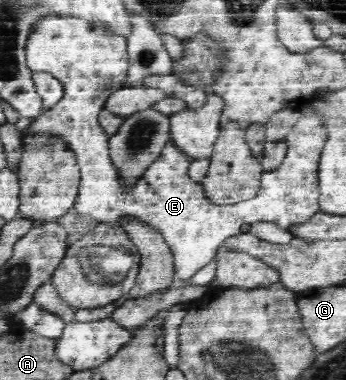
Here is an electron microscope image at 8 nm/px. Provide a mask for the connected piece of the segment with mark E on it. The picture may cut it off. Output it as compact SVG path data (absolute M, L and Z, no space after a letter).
M50 16L35 25L35 31L29 36L27 45L26 64L35 73L49 72L59 82L63 82L64 97L47 112L40 115L29 128L29 135L51 131L53 134L61 134L66 137L72 151L76 154L80 167L80 186L74 208L80 215L93 218L98 223L113 227L127 227L129 223L146 224L151 229L157 230L170 247L174 255L175 276L180 280L189 280L200 269L203 269L217 255L217 249L224 245L227 238L238 234L243 224L253 224L257 221L275 223L282 229L289 230L297 225L305 224L320 211L319 205L319 181L317 169L319 169L319 157L323 151L323 145L327 141L327 128L324 127L322 115L318 115L311 109L311 103L305 103L300 109L301 117L291 129L289 135L283 140L287 143L288 153L285 161L277 168L269 172L263 172L263 189L253 199L239 201L233 205L217 205L211 203L205 195L202 183L193 181L188 174L190 158L180 151L180 147L169 138L169 143L161 156L147 168L144 177L131 191L123 191L119 183L117 170L110 161L108 140L103 127L99 124L99 113L103 111L107 99L123 89L129 87L127 70L129 67L127 42L121 36L107 35L101 27L91 27L85 20L78 17Z

